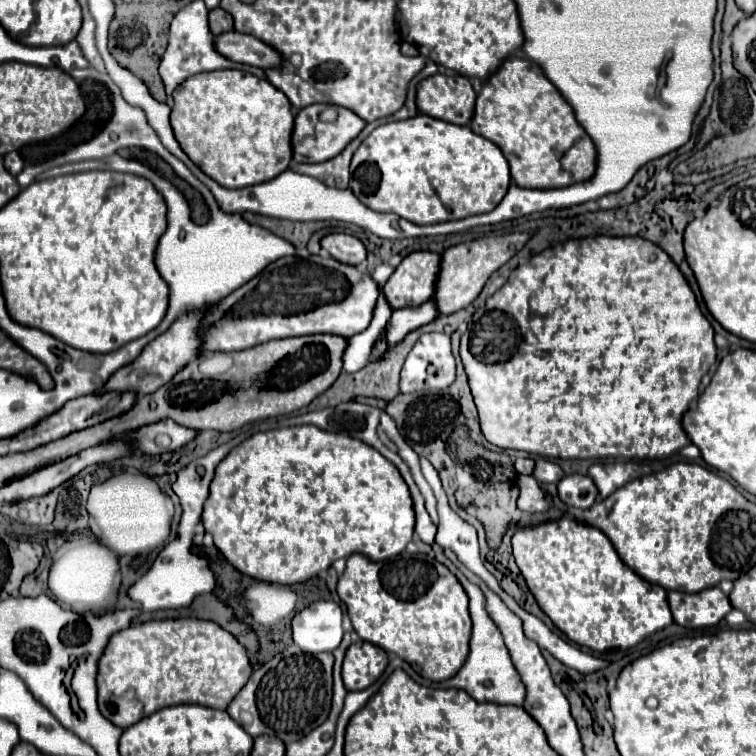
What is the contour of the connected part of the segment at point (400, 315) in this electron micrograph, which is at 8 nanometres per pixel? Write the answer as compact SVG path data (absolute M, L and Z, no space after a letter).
M430 298L426 300L424 304L416 306L416 308L400 308L400 310L394 310L392 314L392 320L388 322L388 344L394 346L396 342L400 342L408 332L436 320L440 316L438 308L436 308L436 302Z

